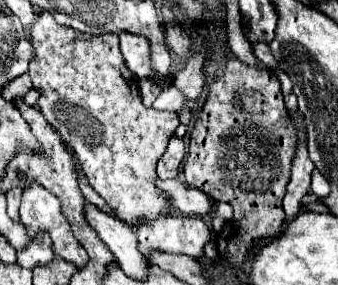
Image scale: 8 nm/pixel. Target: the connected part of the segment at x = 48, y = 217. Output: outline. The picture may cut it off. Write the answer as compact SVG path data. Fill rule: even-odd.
M31 182L23 190L19 214L29 236L37 230L47 230L51 234L55 256L77 264L77 268L87 264L87 252L75 240L71 226L63 218L59 200L49 190L41 188L41 184Z

